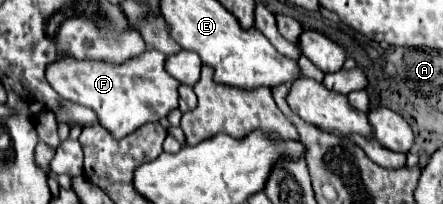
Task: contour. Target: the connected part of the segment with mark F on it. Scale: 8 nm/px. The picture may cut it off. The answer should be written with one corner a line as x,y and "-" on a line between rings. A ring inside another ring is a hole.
146,50
138,58
132,58
124,64
60,58
48,66
46,78
62,98
92,108
98,114
100,124
110,130
114,138
124,138
142,124
166,118
168,112
178,106
180,82
166,72
164,62
166,56
158,50

